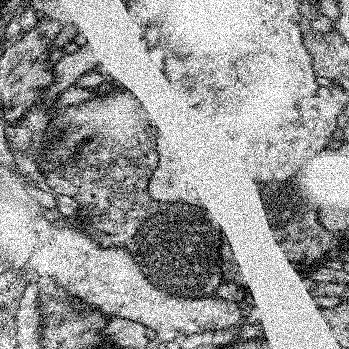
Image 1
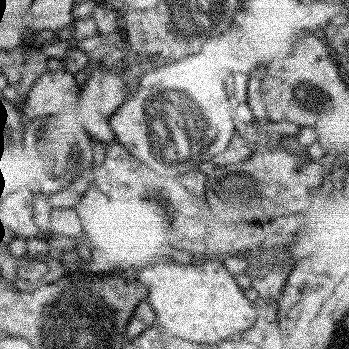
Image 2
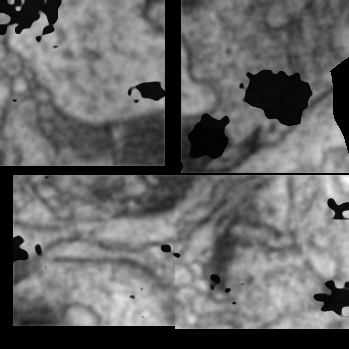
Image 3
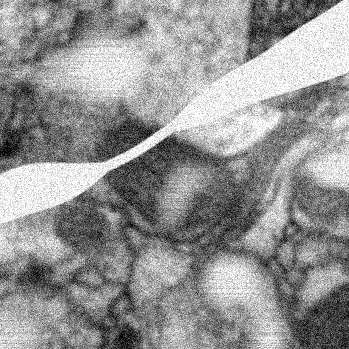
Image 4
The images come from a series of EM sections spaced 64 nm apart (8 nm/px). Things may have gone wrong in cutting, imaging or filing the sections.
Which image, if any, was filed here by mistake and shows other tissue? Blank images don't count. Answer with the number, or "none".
2

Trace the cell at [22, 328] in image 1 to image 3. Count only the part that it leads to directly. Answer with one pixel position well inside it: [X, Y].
[271, 205]

